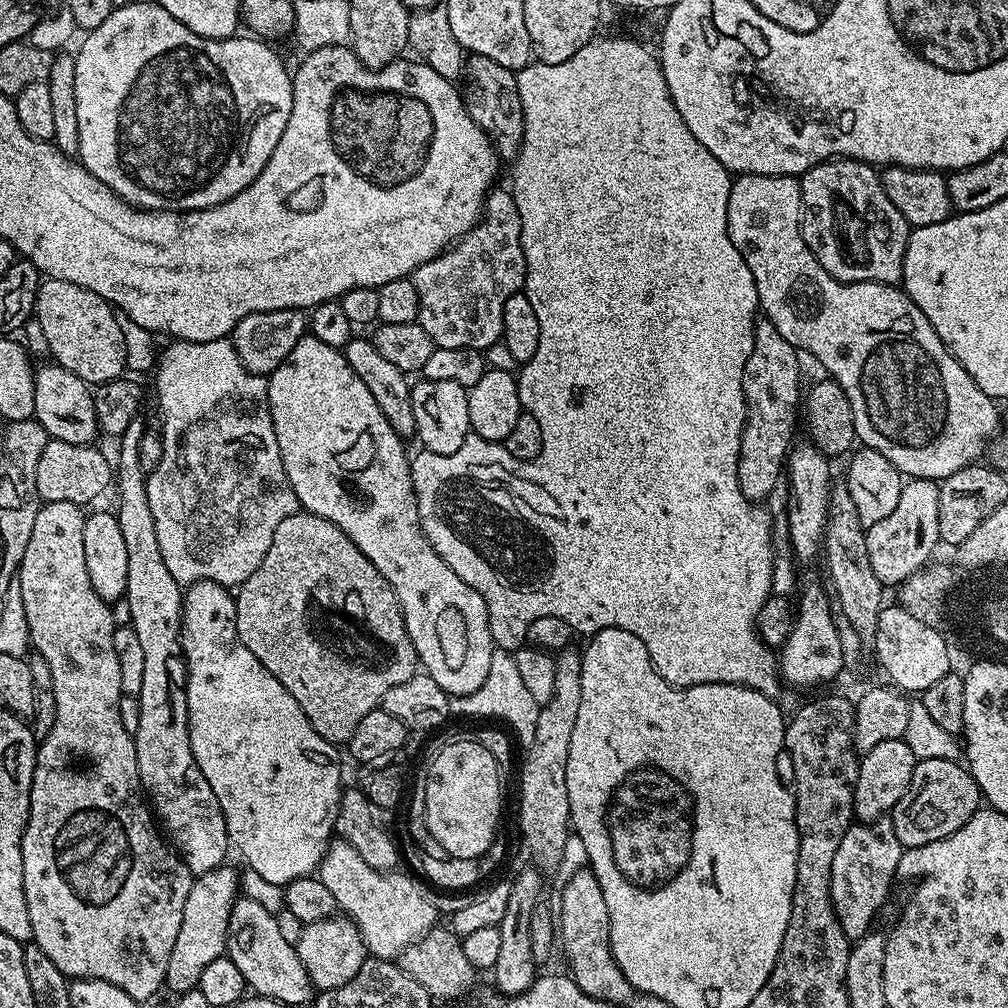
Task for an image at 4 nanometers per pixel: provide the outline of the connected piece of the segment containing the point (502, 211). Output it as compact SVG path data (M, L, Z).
M496 186L484 198L484 210L476 225L460 237L439 256L418 266L410 279L414 290L418 290L418 323L426 334L430 334L437 348L478 348L488 350L491 344L501 343L504 327L502 310L506 310L506 298L510 298L524 287L526 278L526 254L522 250L520 231L522 218L507 187Z

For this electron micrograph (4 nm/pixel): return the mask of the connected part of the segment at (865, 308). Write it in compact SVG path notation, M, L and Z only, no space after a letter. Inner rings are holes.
M750 174L749 176L737 175L732 181L730 202L726 210L730 242L734 242L738 254L742 254L746 266L750 266L750 274L754 274L754 286L758 290L760 312L763 319L774 322L778 334L782 334L782 338L786 338L786 342L790 342L790 346L794 346L804 354L809 352L828 371L825 373L831 379L836 380L838 386L842 386L842 390L846 390L846 398L850 398L850 410L854 410L854 430L857 441L863 447L878 450L878 454L882 454L882 458L890 458L890 462L905 477L913 480L939 482L950 474L977 463L983 457L980 455L983 452L985 455L989 451L992 441L996 439L1002 427L1000 412L996 409L999 408L997 401L982 390L978 390L978 382L974 382L974 378L970 378L970 374L966 374L966 370L962 370L962 366L954 358L954 354L950 354L950 350L942 342L942 338L938 338L934 326L930 326L926 314L922 314L922 310L918 306L914 306L912 299L904 293L903 287L895 284L879 284L878 282L858 282L857 284L846 285L835 280L818 262L818 258L814 258L810 246L806 246L804 235L800 229L801 211L802 194L800 193L800 181L797 177Z

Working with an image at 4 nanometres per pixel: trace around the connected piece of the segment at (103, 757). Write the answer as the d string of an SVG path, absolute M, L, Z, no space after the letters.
M74 502L41 503L38 518L34 518L34 530L30 530L30 542L26 542L26 550L22 554L22 562L18 569L18 583L22 586L22 606L26 606L26 626L30 626L31 647L37 655L46 658L46 662L50 665L50 674L54 674L56 703L54 730L50 730L50 738L39 741L36 750L34 778L30 786L28 825L22 838L22 886L26 894L26 910L30 910L32 940L50 957L50 962L54 962L54 966L62 970L64 976L72 980L114 982L114 986L126 990L130 998L147 1002L159 988L165 987L164 979L166 966L170 962L170 950L174 950L178 926L182 926L182 912L186 906L186 898L190 898L190 886L194 877L192 871L184 865L183 859L166 843L154 819L153 809L140 783L136 741L133 733L128 732L126 726L122 726L120 713L122 670L119 669L118 654L114 652L114 630L117 627L109 601L98 598L94 586L90 586L90 574L86 571L86 549L82 546L85 515L85 509Z

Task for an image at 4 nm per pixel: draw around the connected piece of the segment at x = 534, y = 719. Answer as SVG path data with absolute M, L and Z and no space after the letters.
M496 650L490 658L490 671L482 681L482 686L478 686L478 690L465 696L451 697L450 712L453 717L489 716L492 720L501 720L516 731L517 738L524 743L524 746L530 746L534 742L534 730L538 726L540 703L527 692L526 685L522 683L515 655Z

